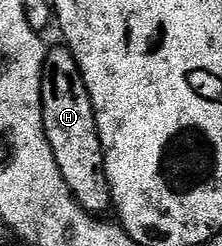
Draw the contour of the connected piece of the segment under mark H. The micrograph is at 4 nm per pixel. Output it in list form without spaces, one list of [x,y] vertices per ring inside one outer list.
[[[60,47],[48,48],[47,58],[43,64],[43,122],[49,147],[53,147],[53,159],[61,167],[61,175],[74,195],[75,202],[86,213],[103,215],[112,208],[111,188],[105,171],[105,155],[101,147],[101,135],[97,131],[97,119],[85,79],[79,73],[77,59],[70,49]]]

